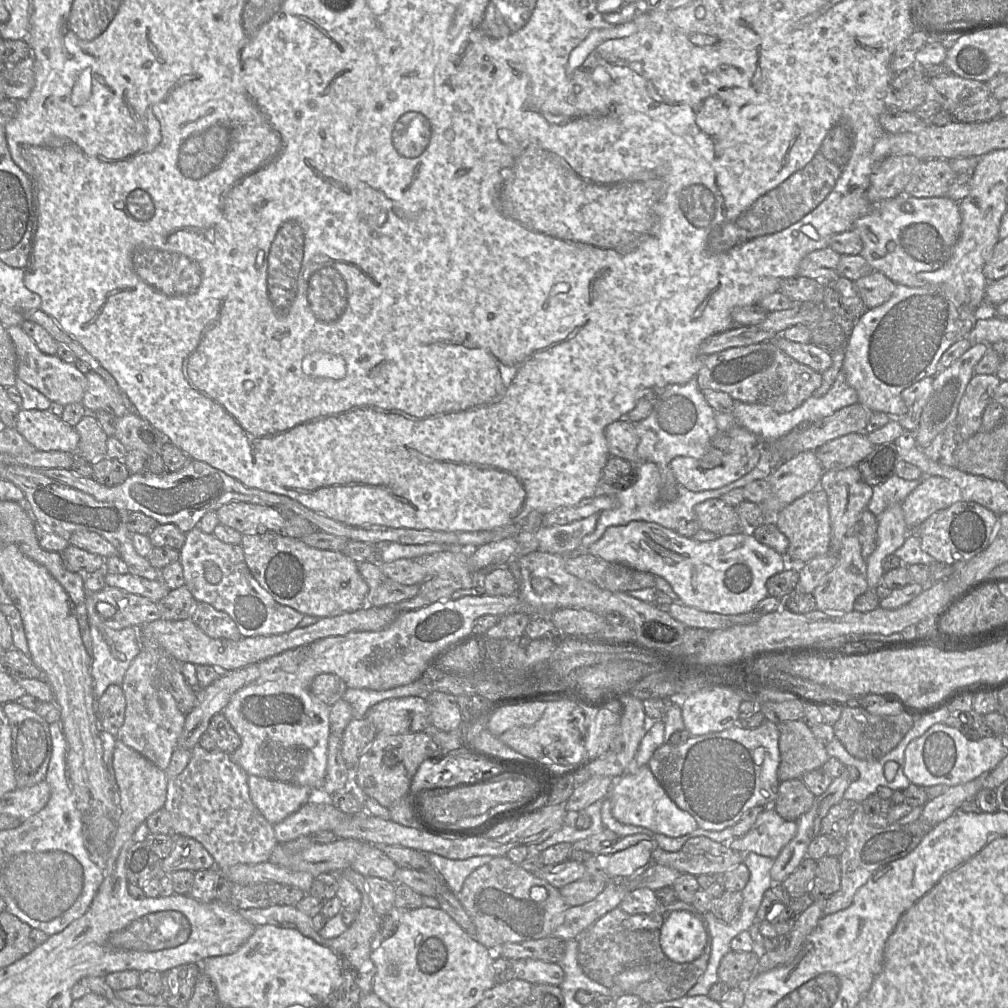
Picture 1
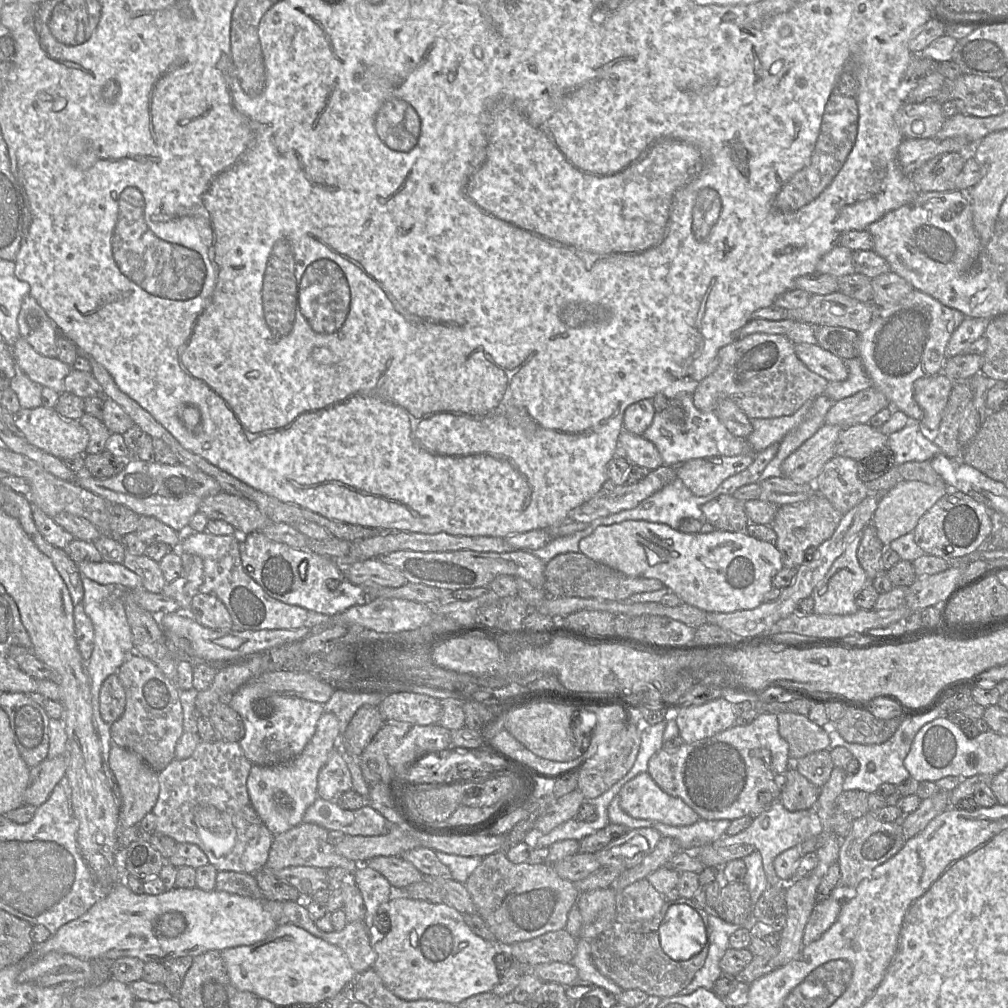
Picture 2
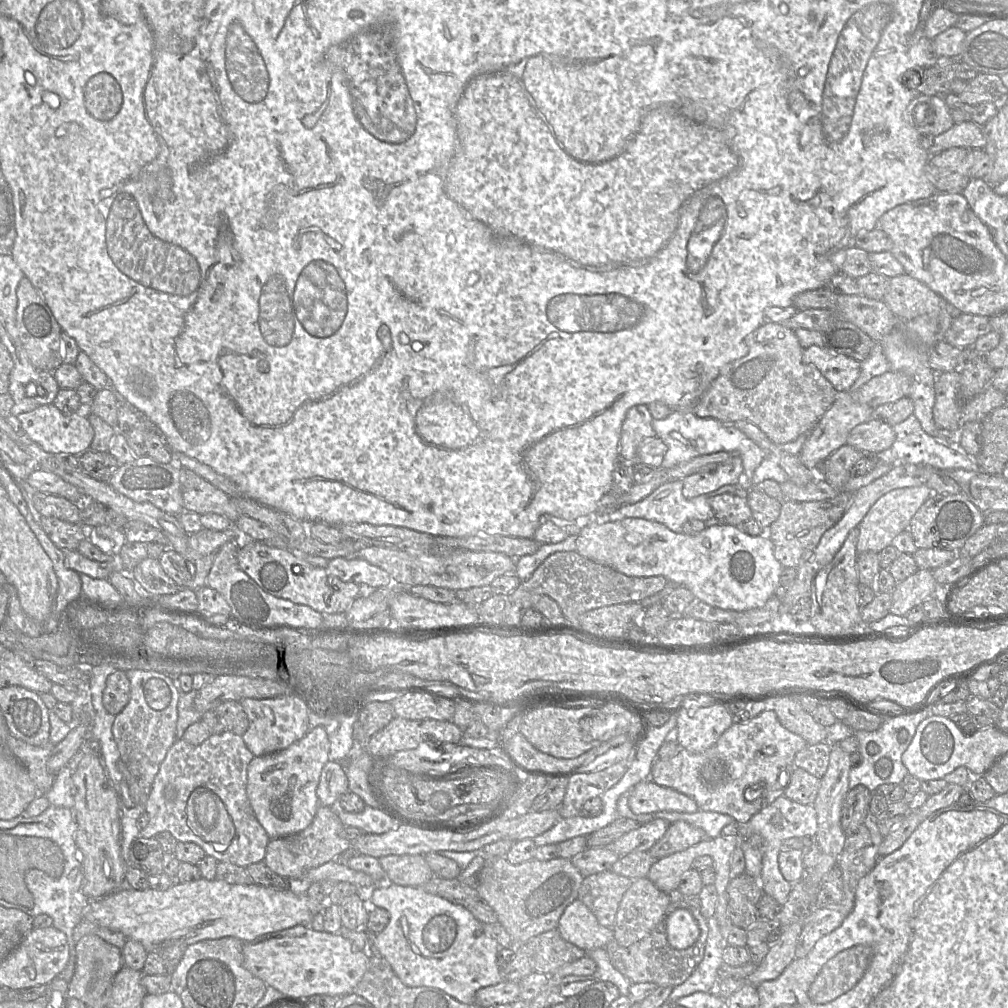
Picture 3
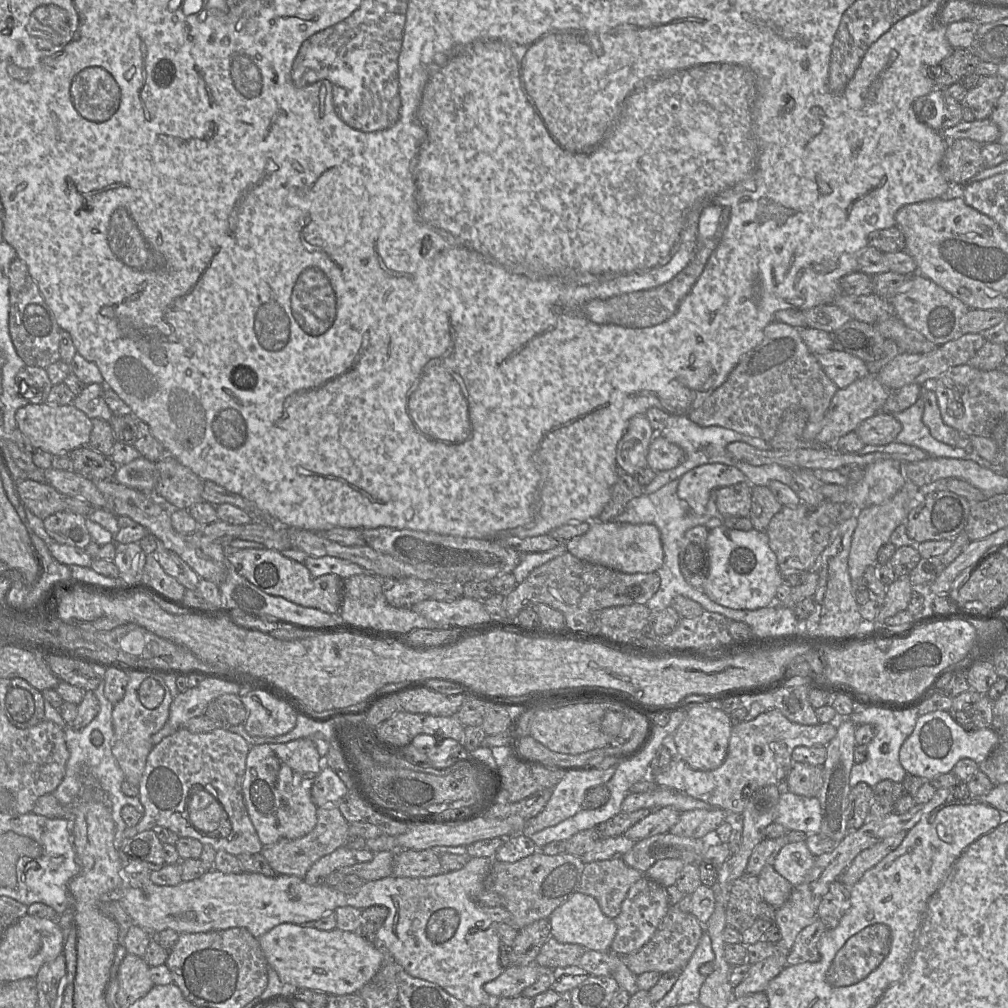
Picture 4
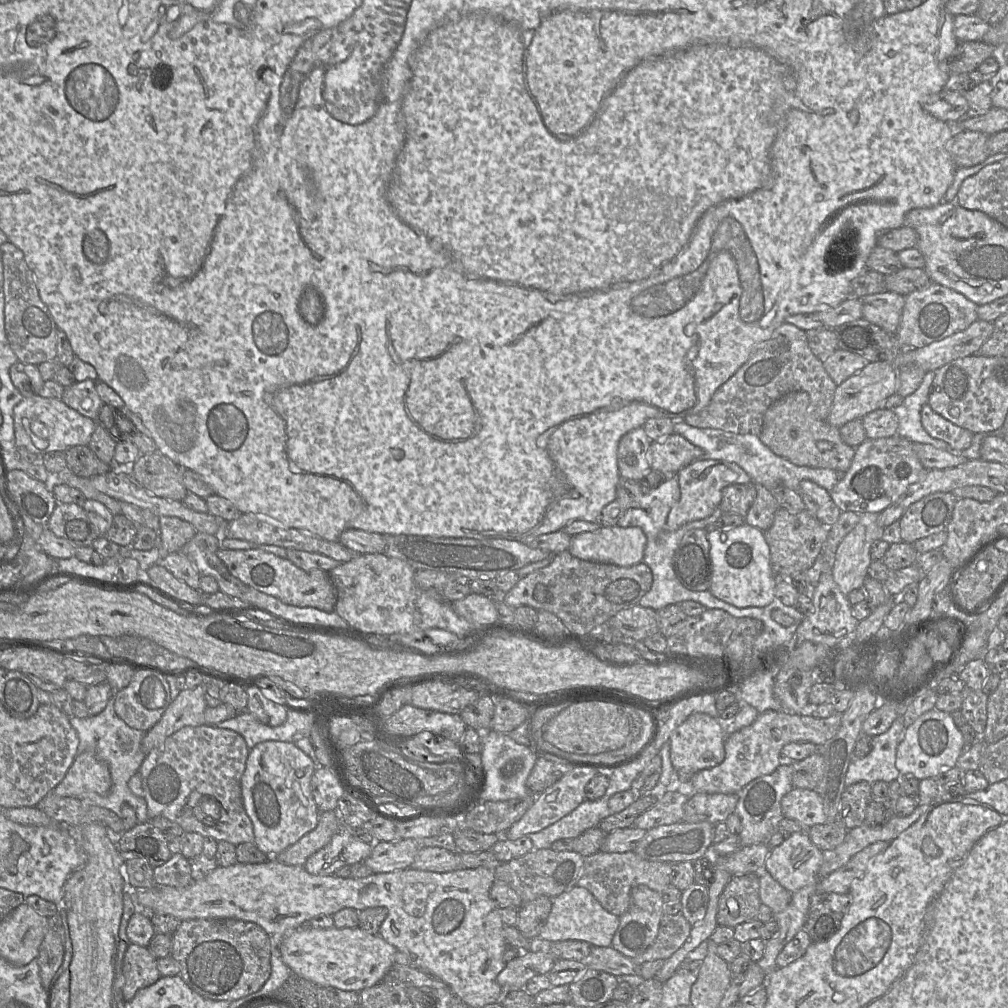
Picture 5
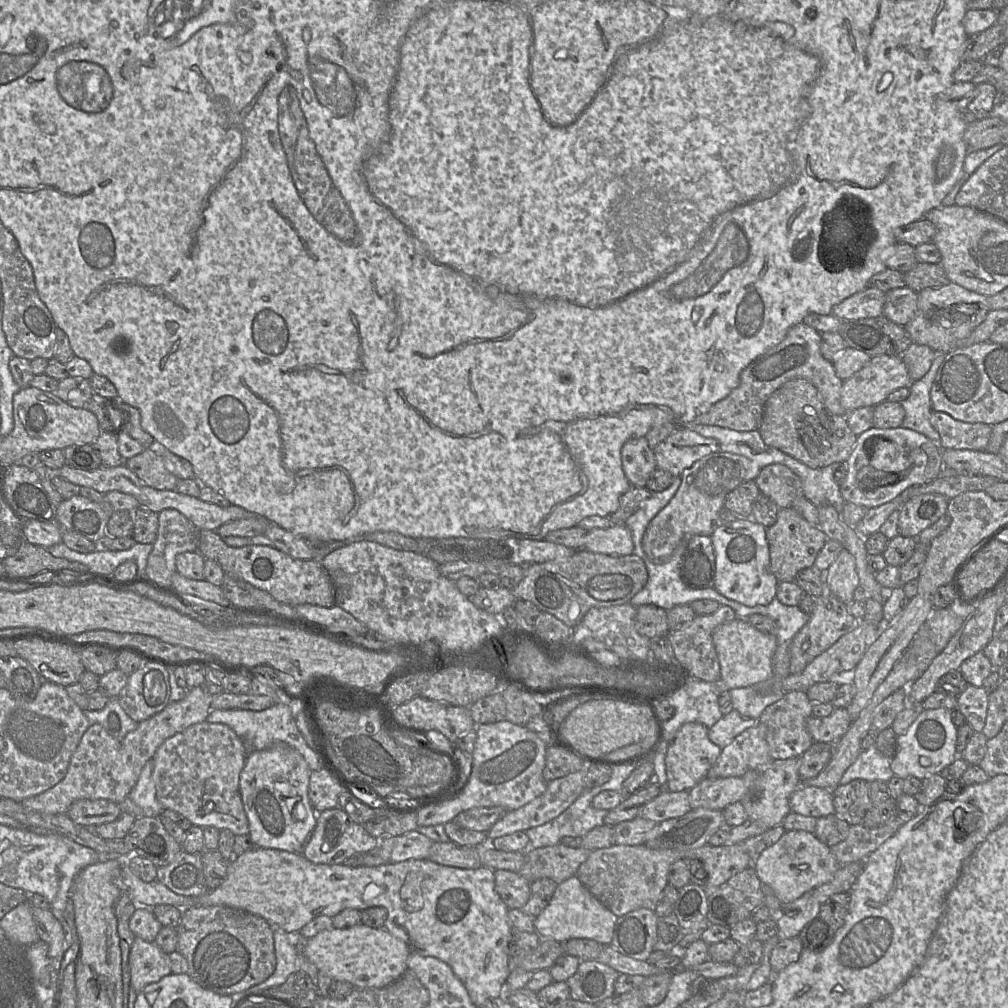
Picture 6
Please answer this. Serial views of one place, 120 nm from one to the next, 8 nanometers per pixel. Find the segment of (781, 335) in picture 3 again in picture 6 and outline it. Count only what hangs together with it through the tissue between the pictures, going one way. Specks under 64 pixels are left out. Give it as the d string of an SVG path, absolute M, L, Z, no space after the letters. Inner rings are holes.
M804 323L794 325L779 344L768 349L743 369L739 385L728 396L698 416L693 424L714 425L743 432L758 430L767 399L786 382L797 378L806 379L816 387L821 401L830 412L846 416L848 411L840 402L843 380L836 375L833 362L823 357L820 343L820 333L813 327Z

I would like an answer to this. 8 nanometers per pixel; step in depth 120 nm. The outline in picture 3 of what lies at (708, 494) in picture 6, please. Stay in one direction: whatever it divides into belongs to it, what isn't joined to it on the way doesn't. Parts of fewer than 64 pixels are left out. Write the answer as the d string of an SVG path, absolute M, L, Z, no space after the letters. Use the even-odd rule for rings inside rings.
M733 455L725 462L710 464L702 471L684 478L682 494L687 499L716 491L725 485L741 482L744 474L743 462L740 456Z

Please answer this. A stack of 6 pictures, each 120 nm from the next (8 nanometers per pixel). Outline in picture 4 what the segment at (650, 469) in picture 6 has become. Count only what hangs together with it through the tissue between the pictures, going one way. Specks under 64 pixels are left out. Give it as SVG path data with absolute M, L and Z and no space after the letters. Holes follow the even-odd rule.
M645 414L634 416L616 447L619 470L633 476L647 467L647 453L655 435Z

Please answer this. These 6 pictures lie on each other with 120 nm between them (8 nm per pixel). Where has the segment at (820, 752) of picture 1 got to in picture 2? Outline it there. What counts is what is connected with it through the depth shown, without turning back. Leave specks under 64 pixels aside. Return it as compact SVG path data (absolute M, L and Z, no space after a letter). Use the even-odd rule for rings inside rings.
M791 712L777 714L779 734L789 744L790 767L813 752L830 749L829 727L820 727L807 716Z

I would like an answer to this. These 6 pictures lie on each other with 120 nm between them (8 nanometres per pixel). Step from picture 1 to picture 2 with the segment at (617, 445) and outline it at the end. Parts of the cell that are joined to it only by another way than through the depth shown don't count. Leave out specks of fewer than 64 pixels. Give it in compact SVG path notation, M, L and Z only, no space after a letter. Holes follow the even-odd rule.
M624 429L618 438L618 455L647 470L654 470L663 465L661 455L651 441Z

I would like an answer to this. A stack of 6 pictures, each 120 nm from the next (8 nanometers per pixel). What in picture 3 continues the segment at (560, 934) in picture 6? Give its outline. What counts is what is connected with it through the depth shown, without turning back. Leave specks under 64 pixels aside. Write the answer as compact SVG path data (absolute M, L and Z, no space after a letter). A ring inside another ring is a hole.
M578 898L564 910L557 930L564 940L584 951L605 948L611 940L615 939L613 929L602 926Z

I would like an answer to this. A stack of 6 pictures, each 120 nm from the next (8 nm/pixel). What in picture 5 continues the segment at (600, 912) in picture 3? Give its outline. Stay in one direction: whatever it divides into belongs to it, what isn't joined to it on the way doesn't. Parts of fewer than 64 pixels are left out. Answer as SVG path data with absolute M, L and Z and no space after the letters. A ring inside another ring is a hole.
M598 851L592 855L584 857L577 885L587 889L606 911L621 916L630 906L631 891L634 887L638 885L646 885L650 889L662 893L670 884L672 865L673 863L645 860L639 857L634 851L624 853L607 853Z

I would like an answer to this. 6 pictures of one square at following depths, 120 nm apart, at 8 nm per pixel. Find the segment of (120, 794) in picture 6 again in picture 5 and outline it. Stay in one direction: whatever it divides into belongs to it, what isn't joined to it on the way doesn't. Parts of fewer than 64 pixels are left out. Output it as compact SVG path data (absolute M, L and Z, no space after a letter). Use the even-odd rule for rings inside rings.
M204 683L193 689L183 689L169 704L161 719L146 731L141 742L144 754L147 755L183 727L204 725L206 708ZM90 752L77 754L63 780L50 792L60 797L75 797L83 793L106 795L112 786L109 768Z

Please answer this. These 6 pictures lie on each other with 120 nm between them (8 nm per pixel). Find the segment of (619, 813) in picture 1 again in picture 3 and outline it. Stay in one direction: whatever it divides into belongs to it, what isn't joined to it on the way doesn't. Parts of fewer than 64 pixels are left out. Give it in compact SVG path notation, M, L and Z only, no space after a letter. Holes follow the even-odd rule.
M651 779L641 781L631 789L628 804L637 815L659 811L694 813L699 810L696 802L687 795L660 786Z

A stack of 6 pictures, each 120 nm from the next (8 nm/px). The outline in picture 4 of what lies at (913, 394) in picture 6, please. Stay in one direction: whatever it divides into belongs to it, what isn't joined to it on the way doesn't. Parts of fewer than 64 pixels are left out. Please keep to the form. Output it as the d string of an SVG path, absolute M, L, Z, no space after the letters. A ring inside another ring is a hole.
M919 397L912 406L893 415L901 424L901 431L898 433L895 441L916 446L924 450L929 457L966 458L967 448L951 446L931 436L929 429L922 421L923 410L924 403Z

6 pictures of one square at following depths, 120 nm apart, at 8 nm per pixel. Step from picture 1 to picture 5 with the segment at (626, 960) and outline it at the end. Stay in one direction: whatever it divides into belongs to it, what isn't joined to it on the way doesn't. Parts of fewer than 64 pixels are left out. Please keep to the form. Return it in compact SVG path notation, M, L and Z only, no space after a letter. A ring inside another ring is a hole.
M682 913L663 915L654 942L632 960L639 966L645 962L669 959L688 939L692 926Z

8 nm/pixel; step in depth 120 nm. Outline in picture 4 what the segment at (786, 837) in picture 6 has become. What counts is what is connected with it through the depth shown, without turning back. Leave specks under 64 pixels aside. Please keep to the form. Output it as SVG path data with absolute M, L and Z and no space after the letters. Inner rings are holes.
M792 842L780 850L773 861L773 867L795 887L805 881L814 861L815 857L806 842Z

